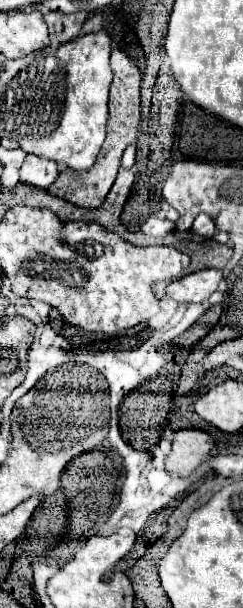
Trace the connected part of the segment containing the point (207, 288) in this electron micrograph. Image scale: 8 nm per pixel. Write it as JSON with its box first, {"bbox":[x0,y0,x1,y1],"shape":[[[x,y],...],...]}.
{"bbox":[166,270,224,302],"shape":[[[202,270],[188,274],[180,280],[168,284],[166,294],[176,302],[204,302],[218,290],[218,284],[224,279],[222,270]]]}

